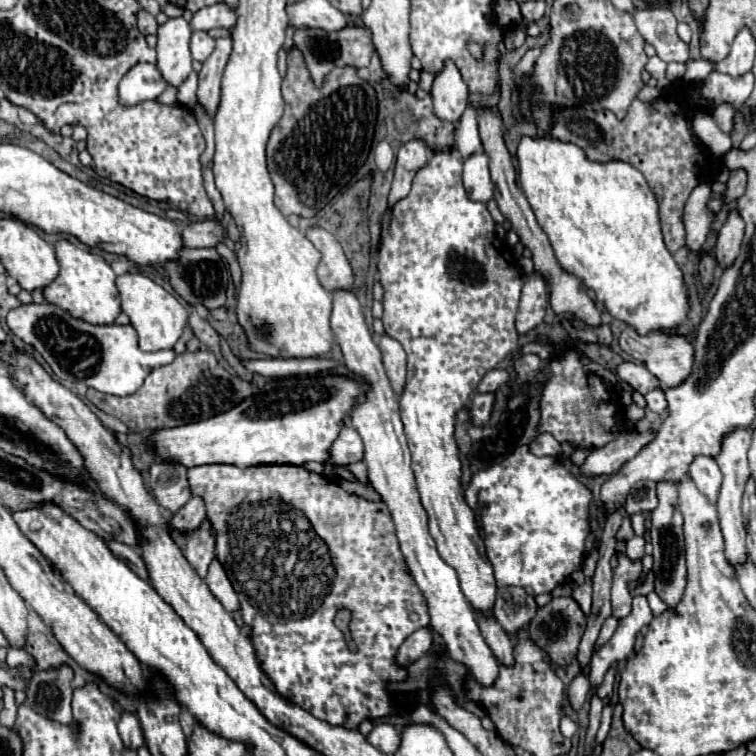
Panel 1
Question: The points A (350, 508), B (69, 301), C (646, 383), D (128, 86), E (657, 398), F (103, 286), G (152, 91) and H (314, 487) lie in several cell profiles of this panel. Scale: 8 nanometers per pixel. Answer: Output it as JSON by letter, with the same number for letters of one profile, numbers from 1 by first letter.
{"A":1,"B":2,"C":3,"D":4,"E":5,"F":2,"G":4,"H":1}

